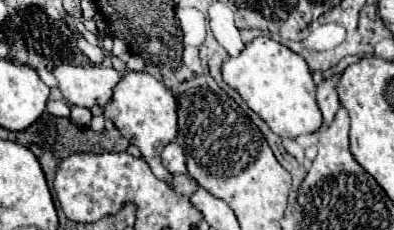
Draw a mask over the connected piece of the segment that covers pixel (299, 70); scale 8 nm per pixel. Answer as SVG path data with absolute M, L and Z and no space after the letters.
M260 36L254 42L250 42L242 50L240 56L228 58L224 62L222 76L224 76L224 82L242 96L242 100L248 104L248 108L252 112L256 112L278 136L298 138L302 134L314 134L322 126L322 112L316 104L316 84L312 80L312 72L310 72L306 60L300 54L292 52L288 46L284 46L272 38Z

